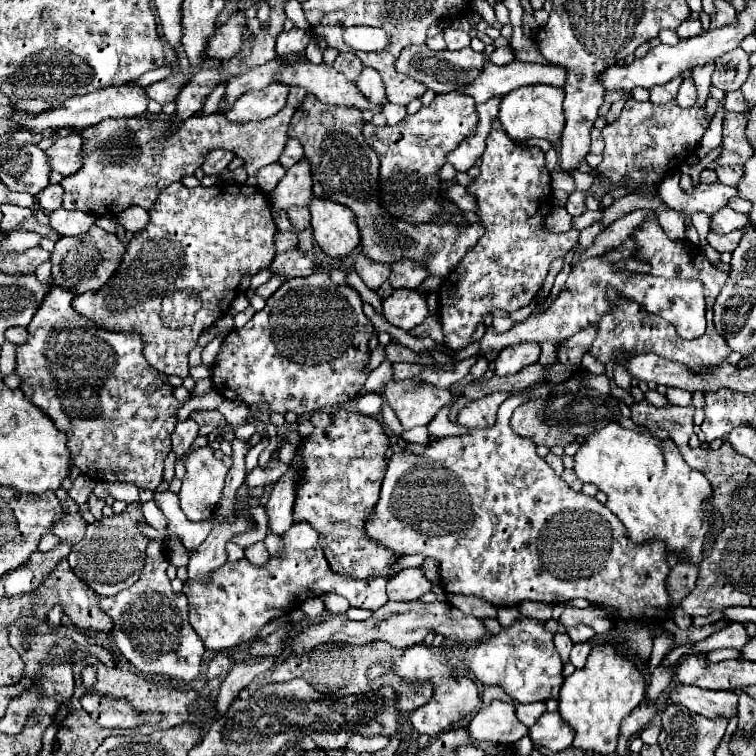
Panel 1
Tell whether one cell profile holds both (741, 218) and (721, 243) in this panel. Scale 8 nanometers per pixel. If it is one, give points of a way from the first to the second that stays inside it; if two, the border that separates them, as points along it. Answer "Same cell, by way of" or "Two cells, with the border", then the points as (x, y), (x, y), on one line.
Two cells, with the border (710, 231), (714, 231), (715, 233), (720, 234), (729, 234), (731, 233), (731, 231), (743, 230)

